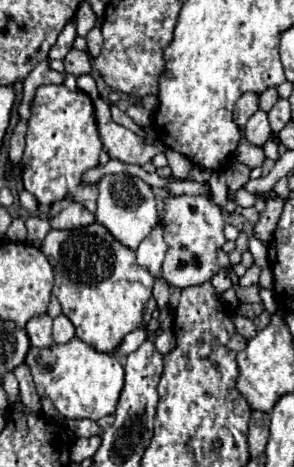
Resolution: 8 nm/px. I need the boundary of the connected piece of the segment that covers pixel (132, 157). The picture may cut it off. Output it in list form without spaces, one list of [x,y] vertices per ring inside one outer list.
[[[101,97],[94,100],[94,108],[96,108],[96,122],[98,122],[100,138],[110,158],[122,160],[126,164],[144,166],[156,154],[166,152],[166,146],[160,140],[148,142],[142,136],[134,134],[132,130],[112,122],[110,104]]]

